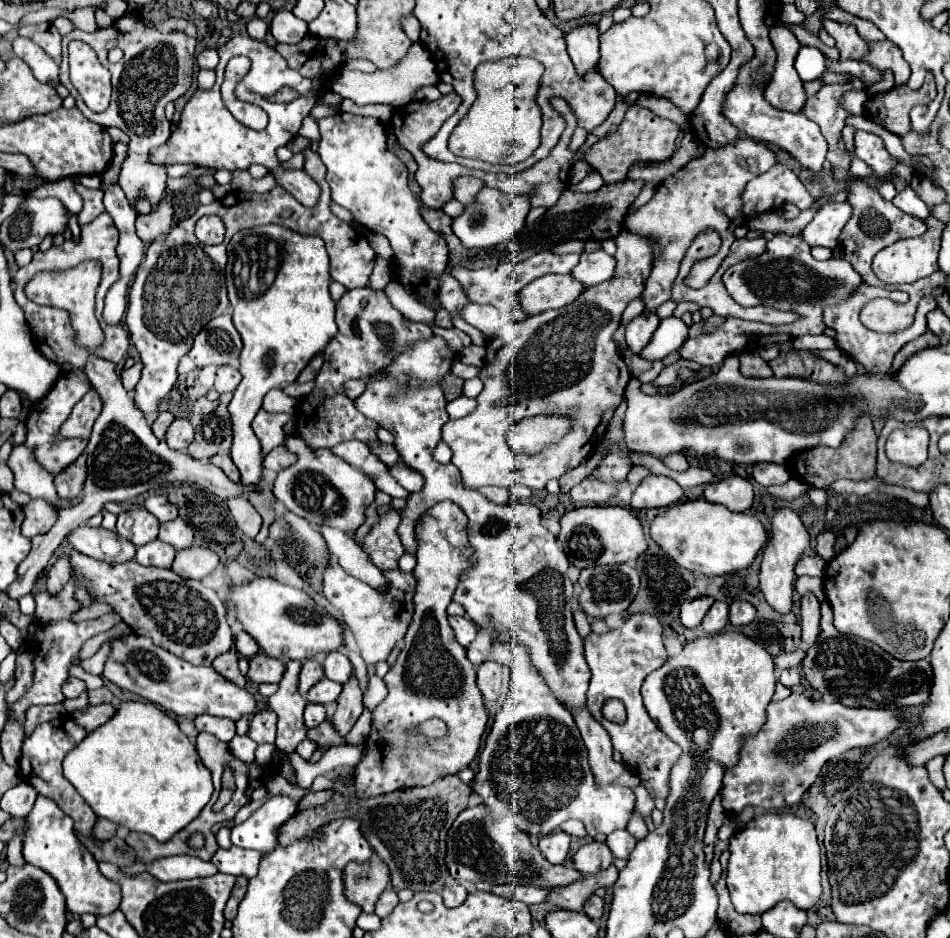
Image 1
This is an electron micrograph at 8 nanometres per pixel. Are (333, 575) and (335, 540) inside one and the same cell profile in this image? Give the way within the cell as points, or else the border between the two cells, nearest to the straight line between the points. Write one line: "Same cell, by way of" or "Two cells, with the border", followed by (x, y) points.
Two cells, with the border (330, 555), (338, 559), (339, 564), (346, 573), (377, 590), (386, 587), (383, 572)

